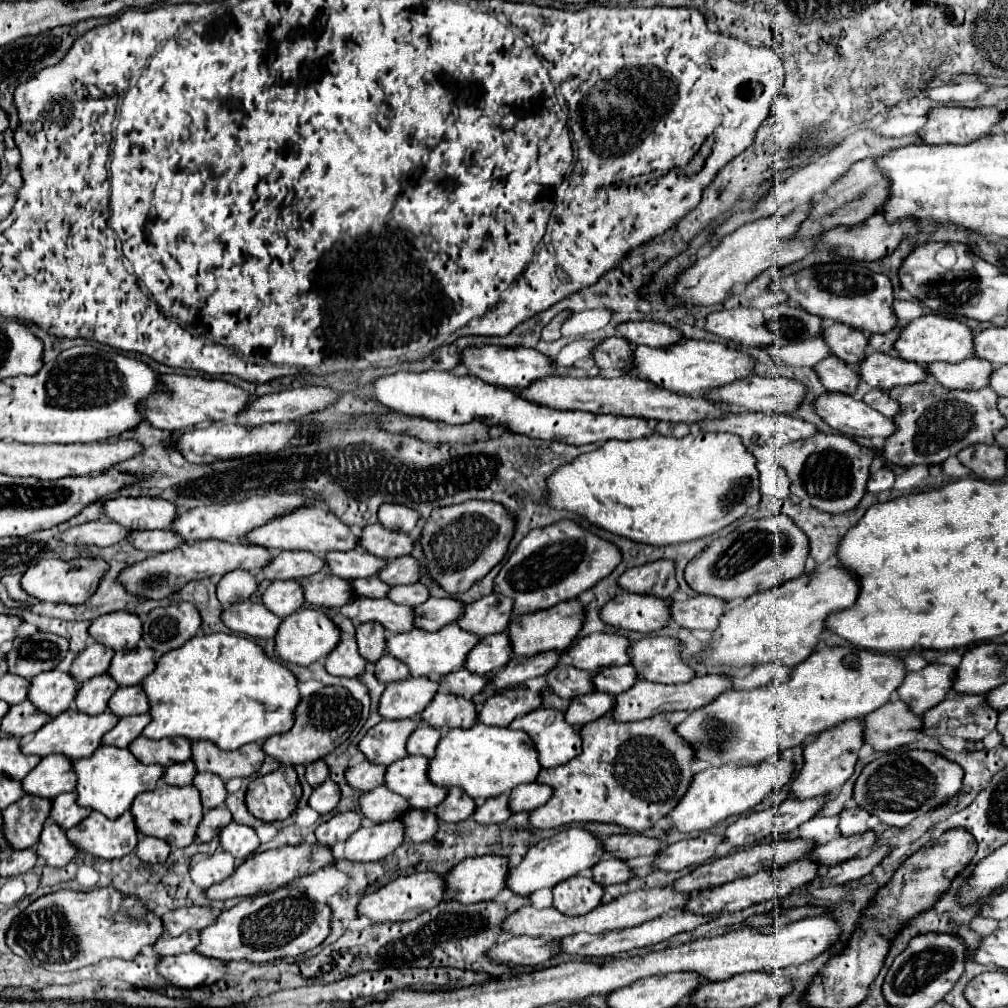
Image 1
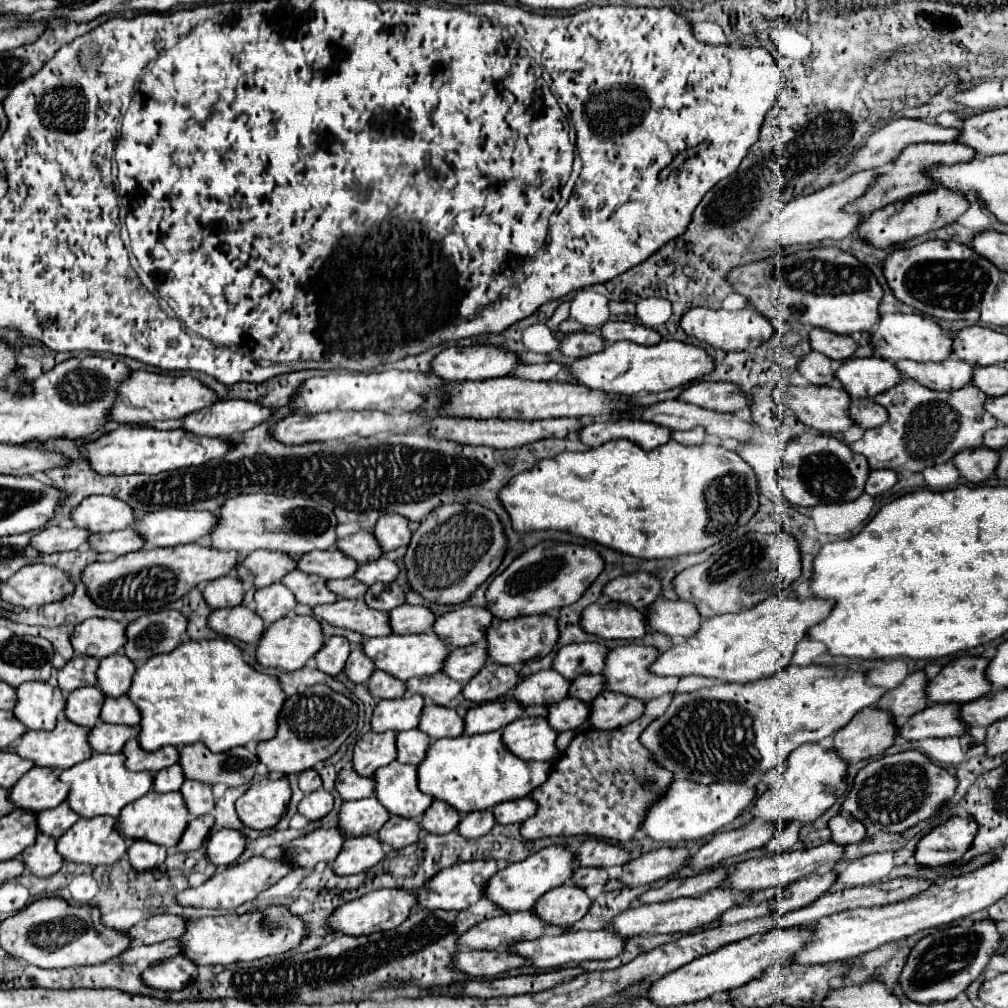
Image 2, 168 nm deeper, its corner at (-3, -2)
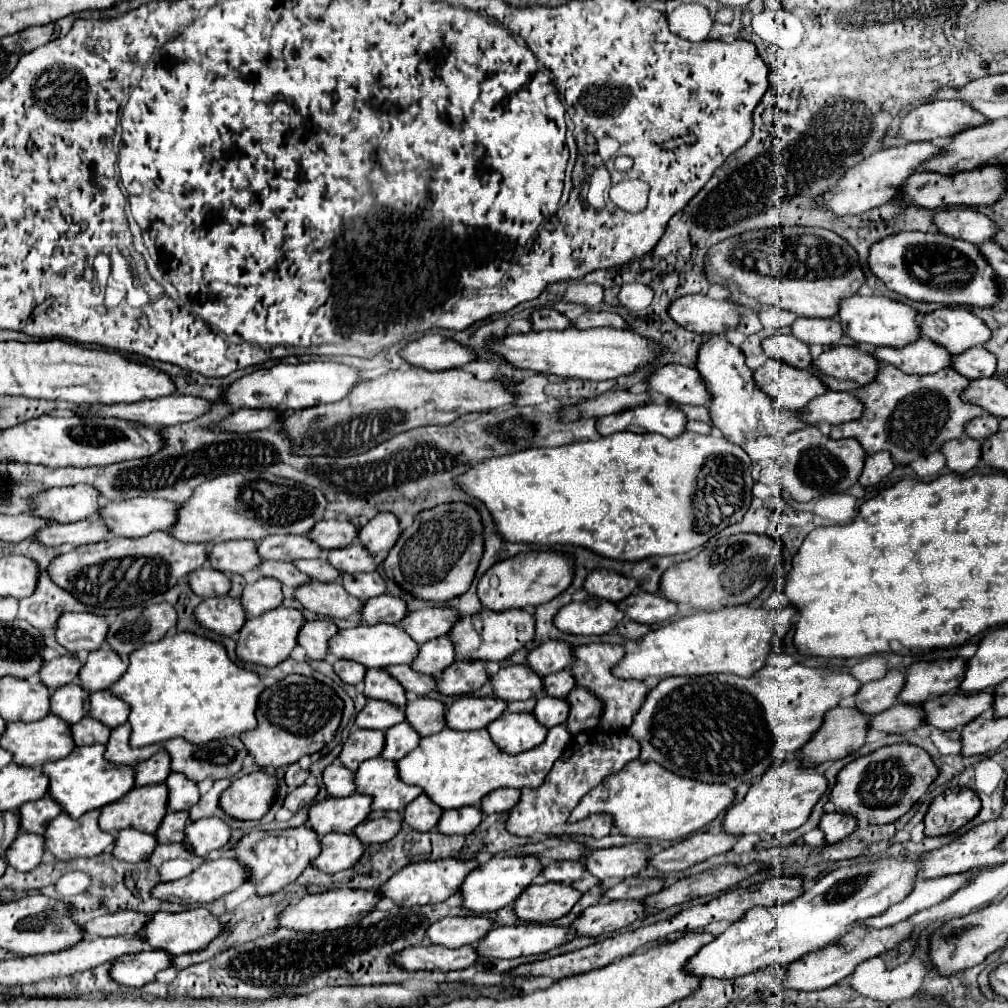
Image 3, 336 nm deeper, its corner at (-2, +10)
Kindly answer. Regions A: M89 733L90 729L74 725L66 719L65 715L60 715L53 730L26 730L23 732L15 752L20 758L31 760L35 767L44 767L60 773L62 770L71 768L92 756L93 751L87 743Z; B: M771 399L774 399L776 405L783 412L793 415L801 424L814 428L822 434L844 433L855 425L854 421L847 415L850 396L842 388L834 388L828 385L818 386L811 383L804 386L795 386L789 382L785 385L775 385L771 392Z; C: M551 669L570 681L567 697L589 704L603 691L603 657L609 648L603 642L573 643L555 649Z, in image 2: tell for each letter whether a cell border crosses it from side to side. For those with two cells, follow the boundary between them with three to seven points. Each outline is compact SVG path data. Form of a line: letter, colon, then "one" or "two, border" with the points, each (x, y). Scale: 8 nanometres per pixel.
A: one
B: one
C: two, border (600, 674), (582, 674), (570, 681)

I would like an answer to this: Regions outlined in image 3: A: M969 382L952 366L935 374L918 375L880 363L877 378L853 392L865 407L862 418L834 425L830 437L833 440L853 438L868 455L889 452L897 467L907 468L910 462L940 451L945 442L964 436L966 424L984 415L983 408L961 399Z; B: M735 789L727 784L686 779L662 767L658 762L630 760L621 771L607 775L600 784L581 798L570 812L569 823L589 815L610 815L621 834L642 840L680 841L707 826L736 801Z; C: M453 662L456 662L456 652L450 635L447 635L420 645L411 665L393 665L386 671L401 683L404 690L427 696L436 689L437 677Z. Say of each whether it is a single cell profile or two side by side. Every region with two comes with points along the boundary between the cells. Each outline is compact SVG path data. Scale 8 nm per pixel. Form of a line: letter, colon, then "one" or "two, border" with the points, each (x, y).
A: one
B: one
C: two, border (409, 666), (423, 672), (436, 677)

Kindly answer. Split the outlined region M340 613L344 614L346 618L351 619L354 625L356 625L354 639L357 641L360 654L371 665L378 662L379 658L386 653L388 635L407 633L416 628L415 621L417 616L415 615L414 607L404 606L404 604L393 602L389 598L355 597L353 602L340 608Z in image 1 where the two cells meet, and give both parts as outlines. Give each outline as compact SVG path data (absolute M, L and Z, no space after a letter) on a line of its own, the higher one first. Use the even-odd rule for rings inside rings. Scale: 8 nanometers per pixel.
M355 597L353 602L340 608L340 613L351 619L354 625L379 621L387 629L388 635L407 633L416 628L414 607L404 606L389 598Z
M379 621L363 622L356 625L356 634L360 654L365 657L369 663L374 664L384 656L387 648L388 632Z

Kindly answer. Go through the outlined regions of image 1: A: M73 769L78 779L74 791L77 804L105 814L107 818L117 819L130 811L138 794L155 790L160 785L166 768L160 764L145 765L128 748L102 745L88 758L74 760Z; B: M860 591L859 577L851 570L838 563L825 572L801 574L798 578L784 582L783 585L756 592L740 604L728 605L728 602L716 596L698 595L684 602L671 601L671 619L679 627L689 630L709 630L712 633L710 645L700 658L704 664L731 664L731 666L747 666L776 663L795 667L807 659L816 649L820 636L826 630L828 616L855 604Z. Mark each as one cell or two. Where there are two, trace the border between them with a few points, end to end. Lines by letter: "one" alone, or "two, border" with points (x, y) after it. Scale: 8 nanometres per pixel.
A: one
B: two, border (728, 605), (720, 616), (718, 625), (712, 631)

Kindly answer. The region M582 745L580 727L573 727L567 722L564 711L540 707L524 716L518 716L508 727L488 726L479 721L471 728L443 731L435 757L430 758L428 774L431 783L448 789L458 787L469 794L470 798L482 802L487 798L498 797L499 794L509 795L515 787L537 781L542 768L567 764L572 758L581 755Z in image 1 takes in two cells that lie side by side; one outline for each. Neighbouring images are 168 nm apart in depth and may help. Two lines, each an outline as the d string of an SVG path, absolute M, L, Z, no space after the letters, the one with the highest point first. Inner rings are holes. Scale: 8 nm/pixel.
M540 707L528 712L524 716L518 716L509 728L523 730L539 751L539 763L542 768L554 768L567 764L572 758L581 755L583 740L581 739L580 727L573 727L565 719L565 713L555 708Z
M479 721L471 728L455 728L443 731L435 757L430 758L428 774L430 774L431 783L448 789L458 787L469 794L470 798L482 802L487 798L498 797L499 794L509 795L515 787L537 781L541 769L539 751L526 732L509 727L488 726Z

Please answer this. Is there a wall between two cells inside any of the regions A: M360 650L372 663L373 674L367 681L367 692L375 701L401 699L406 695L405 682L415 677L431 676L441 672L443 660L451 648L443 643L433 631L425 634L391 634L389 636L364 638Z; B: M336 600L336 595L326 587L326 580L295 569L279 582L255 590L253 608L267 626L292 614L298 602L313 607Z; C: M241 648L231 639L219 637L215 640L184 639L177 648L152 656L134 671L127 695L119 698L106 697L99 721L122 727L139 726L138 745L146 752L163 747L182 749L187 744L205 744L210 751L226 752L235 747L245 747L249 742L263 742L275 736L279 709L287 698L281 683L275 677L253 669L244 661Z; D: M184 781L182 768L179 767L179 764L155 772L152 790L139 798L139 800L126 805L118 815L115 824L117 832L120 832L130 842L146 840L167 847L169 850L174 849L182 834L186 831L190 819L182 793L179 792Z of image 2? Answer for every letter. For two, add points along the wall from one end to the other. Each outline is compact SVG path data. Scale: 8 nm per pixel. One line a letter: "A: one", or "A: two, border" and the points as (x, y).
A: two, border (375, 671), (381, 670), (400, 679), (404, 683)
B: two, border (279, 581), (291, 591), (297, 602)
C: two, border (127, 694), (127, 697), (138, 710), (140, 717), (139, 725)
D: two, border (152, 790), (161, 792), (178, 791)

